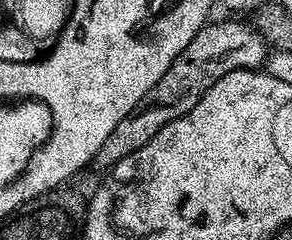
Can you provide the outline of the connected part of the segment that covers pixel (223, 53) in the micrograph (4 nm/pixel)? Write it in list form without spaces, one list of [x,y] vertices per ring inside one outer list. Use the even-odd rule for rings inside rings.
[[[249,21],[213,22],[203,26],[200,32],[196,32],[192,44],[188,44],[188,48],[184,48],[184,52],[180,52],[180,56],[172,60],[172,68],[168,68],[168,72],[160,76],[158,83],[148,92],[145,103],[133,114],[120,120],[112,136],[104,142],[100,152],[95,156],[93,160],[95,167],[109,168],[124,160],[124,156],[144,148],[144,144],[148,144],[152,136],[160,132],[160,128],[192,112],[192,108],[200,104],[204,92],[208,92],[208,88],[212,88],[216,80],[228,76],[228,72],[257,70],[267,61],[267,44]]]

